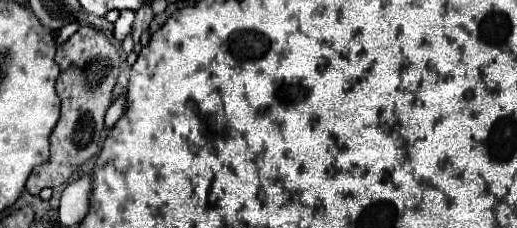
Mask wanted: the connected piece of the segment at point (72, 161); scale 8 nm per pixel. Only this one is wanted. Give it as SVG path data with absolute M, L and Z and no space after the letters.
M83 25L75 35L57 47L55 61L61 67L55 85L57 95L61 97L61 117L51 135L49 161L37 165L25 183L25 189L31 195L39 195L43 187L55 189L65 185L69 177L97 153L99 137L103 131L103 117L113 101L113 89L119 77L121 47L115 45L105 33Z

